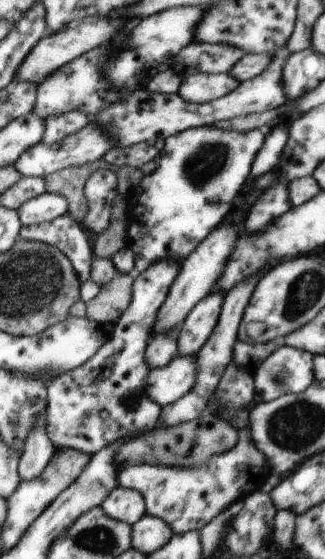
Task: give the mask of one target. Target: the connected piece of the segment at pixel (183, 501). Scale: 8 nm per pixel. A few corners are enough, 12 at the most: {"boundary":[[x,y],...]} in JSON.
{"boundary":[[242,428],[236,445],[192,467],[121,466],[147,515],[200,530],[270,476]]}

